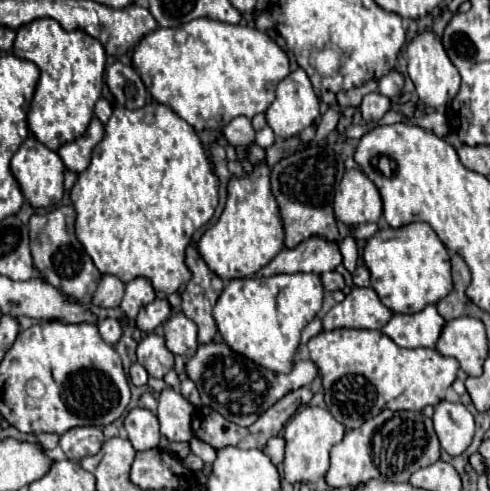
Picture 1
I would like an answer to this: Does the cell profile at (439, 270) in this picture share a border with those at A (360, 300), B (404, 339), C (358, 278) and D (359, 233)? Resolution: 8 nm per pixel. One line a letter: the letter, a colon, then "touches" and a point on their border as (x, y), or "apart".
A: touches (381, 301)
B: touches (415, 312)
C: touches (369, 274)
D: touches (373, 234)

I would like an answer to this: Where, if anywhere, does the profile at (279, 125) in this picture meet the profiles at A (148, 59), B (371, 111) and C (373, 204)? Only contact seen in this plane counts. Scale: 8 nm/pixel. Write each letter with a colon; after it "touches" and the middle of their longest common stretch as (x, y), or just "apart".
A: touches (275, 90)
B: apart
C: apart

